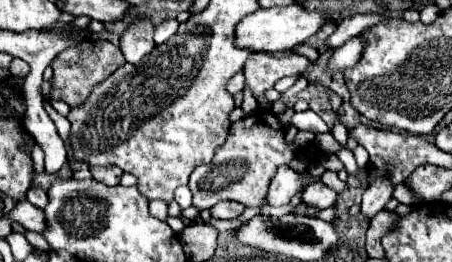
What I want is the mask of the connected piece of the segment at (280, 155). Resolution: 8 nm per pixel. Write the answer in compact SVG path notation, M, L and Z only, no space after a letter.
M258 109L252 115L240 119L238 123L232 123L230 135L228 135L226 143L216 151L214 159L208 165L200 165L200 167L196 167L192 171L190 183L188 183L190 191L194 195L192 205L198 211L212 209L220 201L236 201L236 203L242 203L244 207L260 207L266 201L268 185L270 185L270 179L274 177L274 171L278 169L278 165L288 165L294 157L296 157L296 147L292 143L286 145L286 141L284 141L284 129L282 129L280 121L276 119L276 115L270 113L270 111L260 111Z

